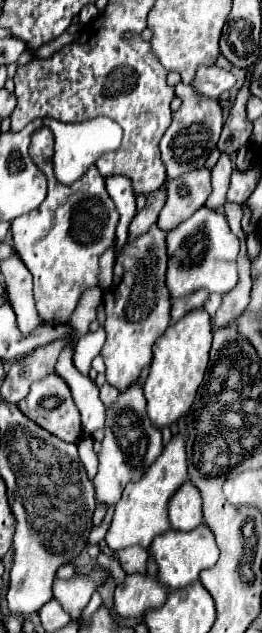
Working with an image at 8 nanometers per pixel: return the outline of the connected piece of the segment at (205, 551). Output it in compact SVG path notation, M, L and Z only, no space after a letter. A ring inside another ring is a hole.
M201 524L197 526L195 530L191 532L177 532L177 530L167 530L165 534L159 534L151 548L149 548L157 568L159 568L159 574L157 574L157 580L171 588L171 590L179 590L179 588L185 588L189 584L193 584L195 580L199 580L199 572L205 570L205 568L211 568L219 557L219 549L216 544L214 534L211 534L211 530Z

